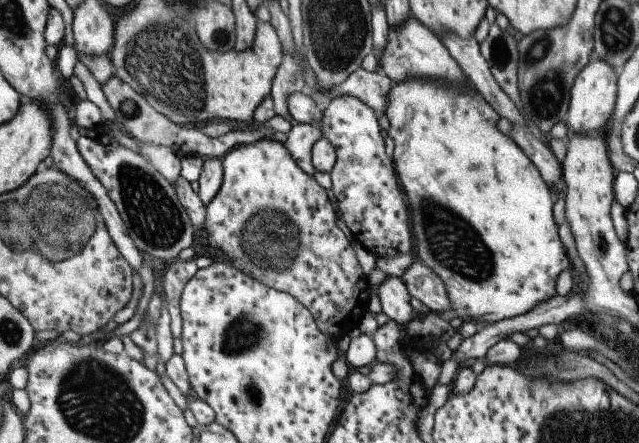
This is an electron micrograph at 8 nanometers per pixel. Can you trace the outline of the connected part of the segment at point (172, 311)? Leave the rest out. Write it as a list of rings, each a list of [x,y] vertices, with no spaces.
[[[175,259],[161,278],[162,293],[169,314],[169,329],[175,339],[181,335],[181,317],[179,317],[179,297],[187,280],[197,271],[195,259]]]

